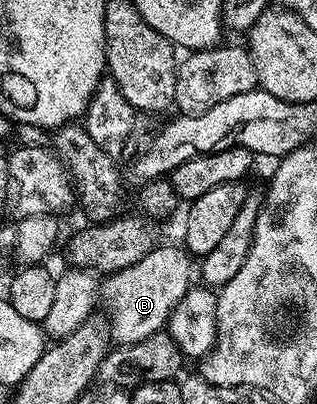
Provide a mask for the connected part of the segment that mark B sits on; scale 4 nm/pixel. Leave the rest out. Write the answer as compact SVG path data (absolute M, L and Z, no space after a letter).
M160 244L132 266L108 272L102 278L99 287L101 305L107 308L105 316L111 327L111 340L116 346L140 343L148 339L149 335L162 330L171 318L173 307L177 307L188 289L192 288L192 254L176 245Z

